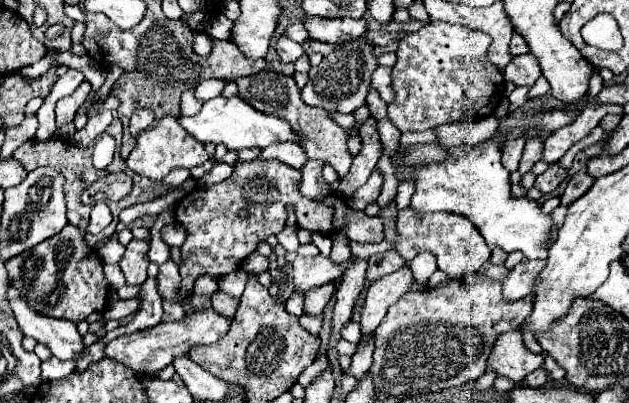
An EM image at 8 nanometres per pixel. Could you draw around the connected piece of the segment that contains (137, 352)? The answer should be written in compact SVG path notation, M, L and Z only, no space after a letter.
M214 309L190 311L184 321L158 323L156 327L118 337L108 343L104 353L106 353L106 357L124 363L126 367L130 367L136 373L158 373L166 365L170 365L174 357L188 353L192 347L218 343L228 333L228 327L230 327L230 319L226 319L224 315L218 315Z

